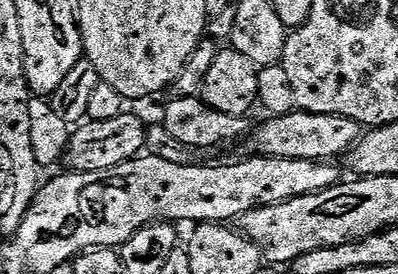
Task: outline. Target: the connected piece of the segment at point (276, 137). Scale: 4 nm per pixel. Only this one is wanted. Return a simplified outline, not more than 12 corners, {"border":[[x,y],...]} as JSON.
{"border":[[297,111],[247,134],[249,154],[328,161],[360,122]]}

